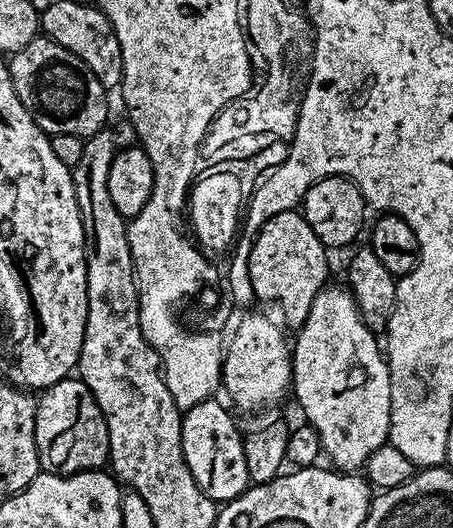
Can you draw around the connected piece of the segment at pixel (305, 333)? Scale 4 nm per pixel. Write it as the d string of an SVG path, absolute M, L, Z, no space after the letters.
M328 284L313 299L313 307L309 307L309 315L303 325L298 326L296 337L293 337L293 356L291 358L291 375L293 378L293 397L299 400L299 405L303 408L306 424L312 425L319 436L320 450L328 457L330 464L339 471L359 471L364 468L373 455L382 445L388 444L389 423L391 422L391 368L387 365L387 359L384 350L381 348L381 341L376 334L372 333L371 328L363 322L363 317L359 314L359 309L355 306L355 299L351 295L350 289L342 284Z

